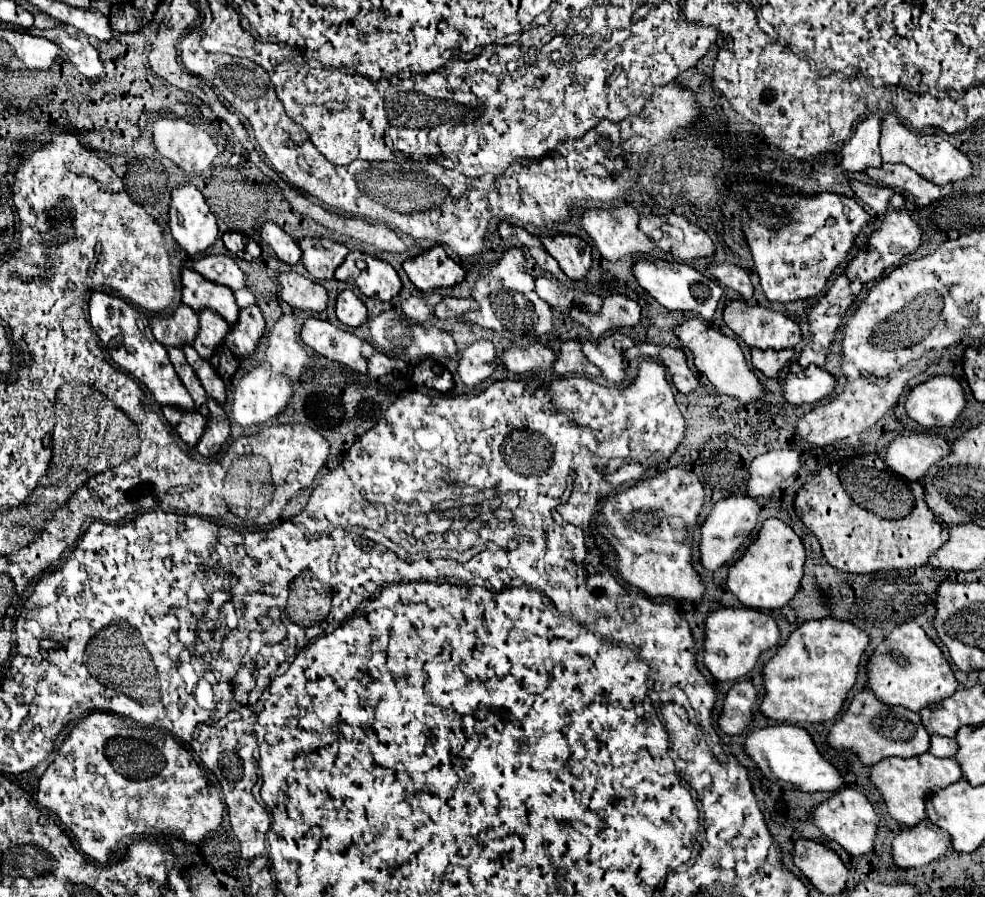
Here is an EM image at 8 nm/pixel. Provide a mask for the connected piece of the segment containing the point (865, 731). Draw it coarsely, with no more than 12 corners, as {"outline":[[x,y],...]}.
{"outline":[[859,691],[827,745],[863,765],[929,751],[919,713]]}

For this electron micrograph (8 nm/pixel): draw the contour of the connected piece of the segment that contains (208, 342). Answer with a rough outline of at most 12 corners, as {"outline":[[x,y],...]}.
{"outline":[[209,309],[197,311],[199,331],[193,347],[209,359],[229,325]]}

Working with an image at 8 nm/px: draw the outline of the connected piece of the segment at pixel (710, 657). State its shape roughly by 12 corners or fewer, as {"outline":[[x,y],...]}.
{"outline":[[715,609],[705,621],[703,665],[737,681],[779,641],[763,611]]}

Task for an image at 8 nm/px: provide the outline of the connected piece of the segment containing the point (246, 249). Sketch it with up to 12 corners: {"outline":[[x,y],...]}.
{"outline":[[239,231],[223,233],[225,247],[251,261],[261,255],[255,239]]}

